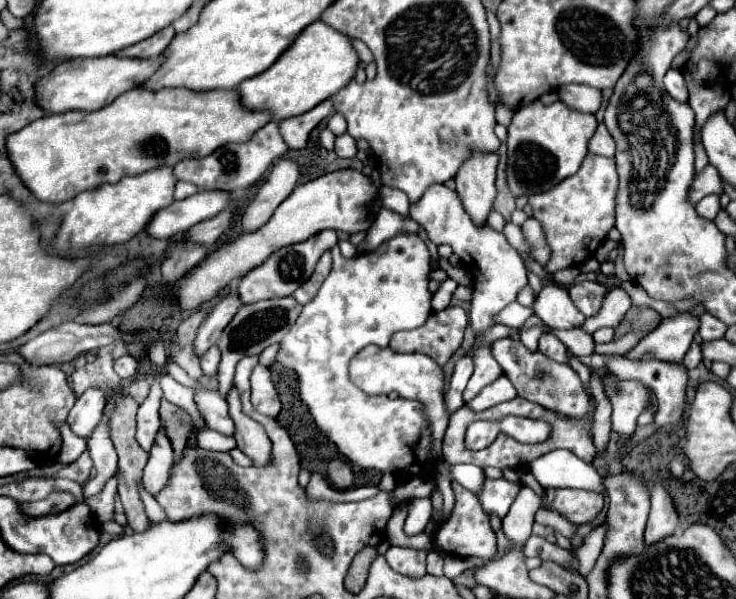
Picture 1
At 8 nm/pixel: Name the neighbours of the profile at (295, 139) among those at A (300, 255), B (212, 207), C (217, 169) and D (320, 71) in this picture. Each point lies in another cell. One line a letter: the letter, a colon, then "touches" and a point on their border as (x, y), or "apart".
A: apart
B: apart
C: touches (282, 138)
D: touches (305, 112)

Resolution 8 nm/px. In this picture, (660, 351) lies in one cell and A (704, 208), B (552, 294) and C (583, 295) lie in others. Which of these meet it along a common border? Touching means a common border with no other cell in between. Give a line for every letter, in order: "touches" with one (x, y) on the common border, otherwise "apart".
A: apart
B: apart
C: apart

